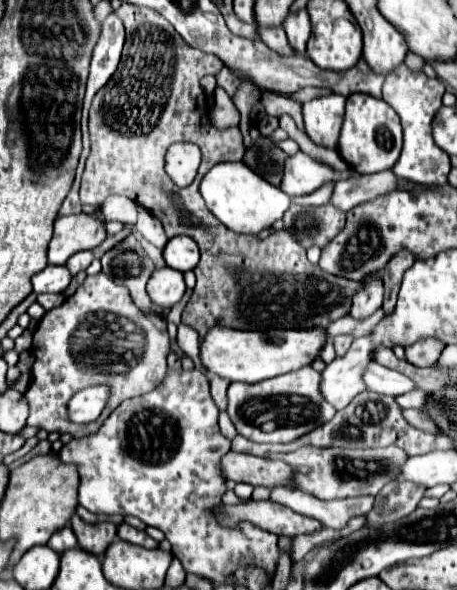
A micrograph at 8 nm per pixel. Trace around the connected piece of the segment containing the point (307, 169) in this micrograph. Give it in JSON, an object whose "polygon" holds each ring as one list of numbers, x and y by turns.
{"polygon":[[298,151,294,157,290,157,286,161,280,189,288,197,302,197,302,195,316,191,326,181,346,180,350,177,356,177,356,175,359,174,352,168,344,172,334,171,334,169,314,161,306,153]]}

